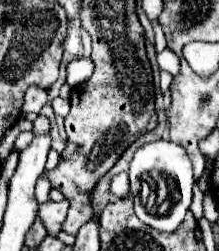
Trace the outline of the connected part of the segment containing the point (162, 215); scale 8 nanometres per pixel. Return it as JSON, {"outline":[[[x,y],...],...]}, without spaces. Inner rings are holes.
{"outline":[[[156,140],[156,142],[148,142],[148,144],[140,146],[130,164],[130,188],[132,188],[132,196],[134,196],[134,212],[144,224],[154,230],[160,230],[160,232],[174,232],[174,228],[178,228],[178,224],[184,220],[184,214],[188,212],[190,202],[192,202],[194,176],[192,176],[192,162],[186,156],[186,150],[170,140]],[[146,176],[150,176],[150,178],[160,176],[166,182],[172,182],[170,194],[160,206],[156,204],[156,200],[154,202],[142,200],[142,196],[140,196],[140,192],[142,192],[140,184]]]}

